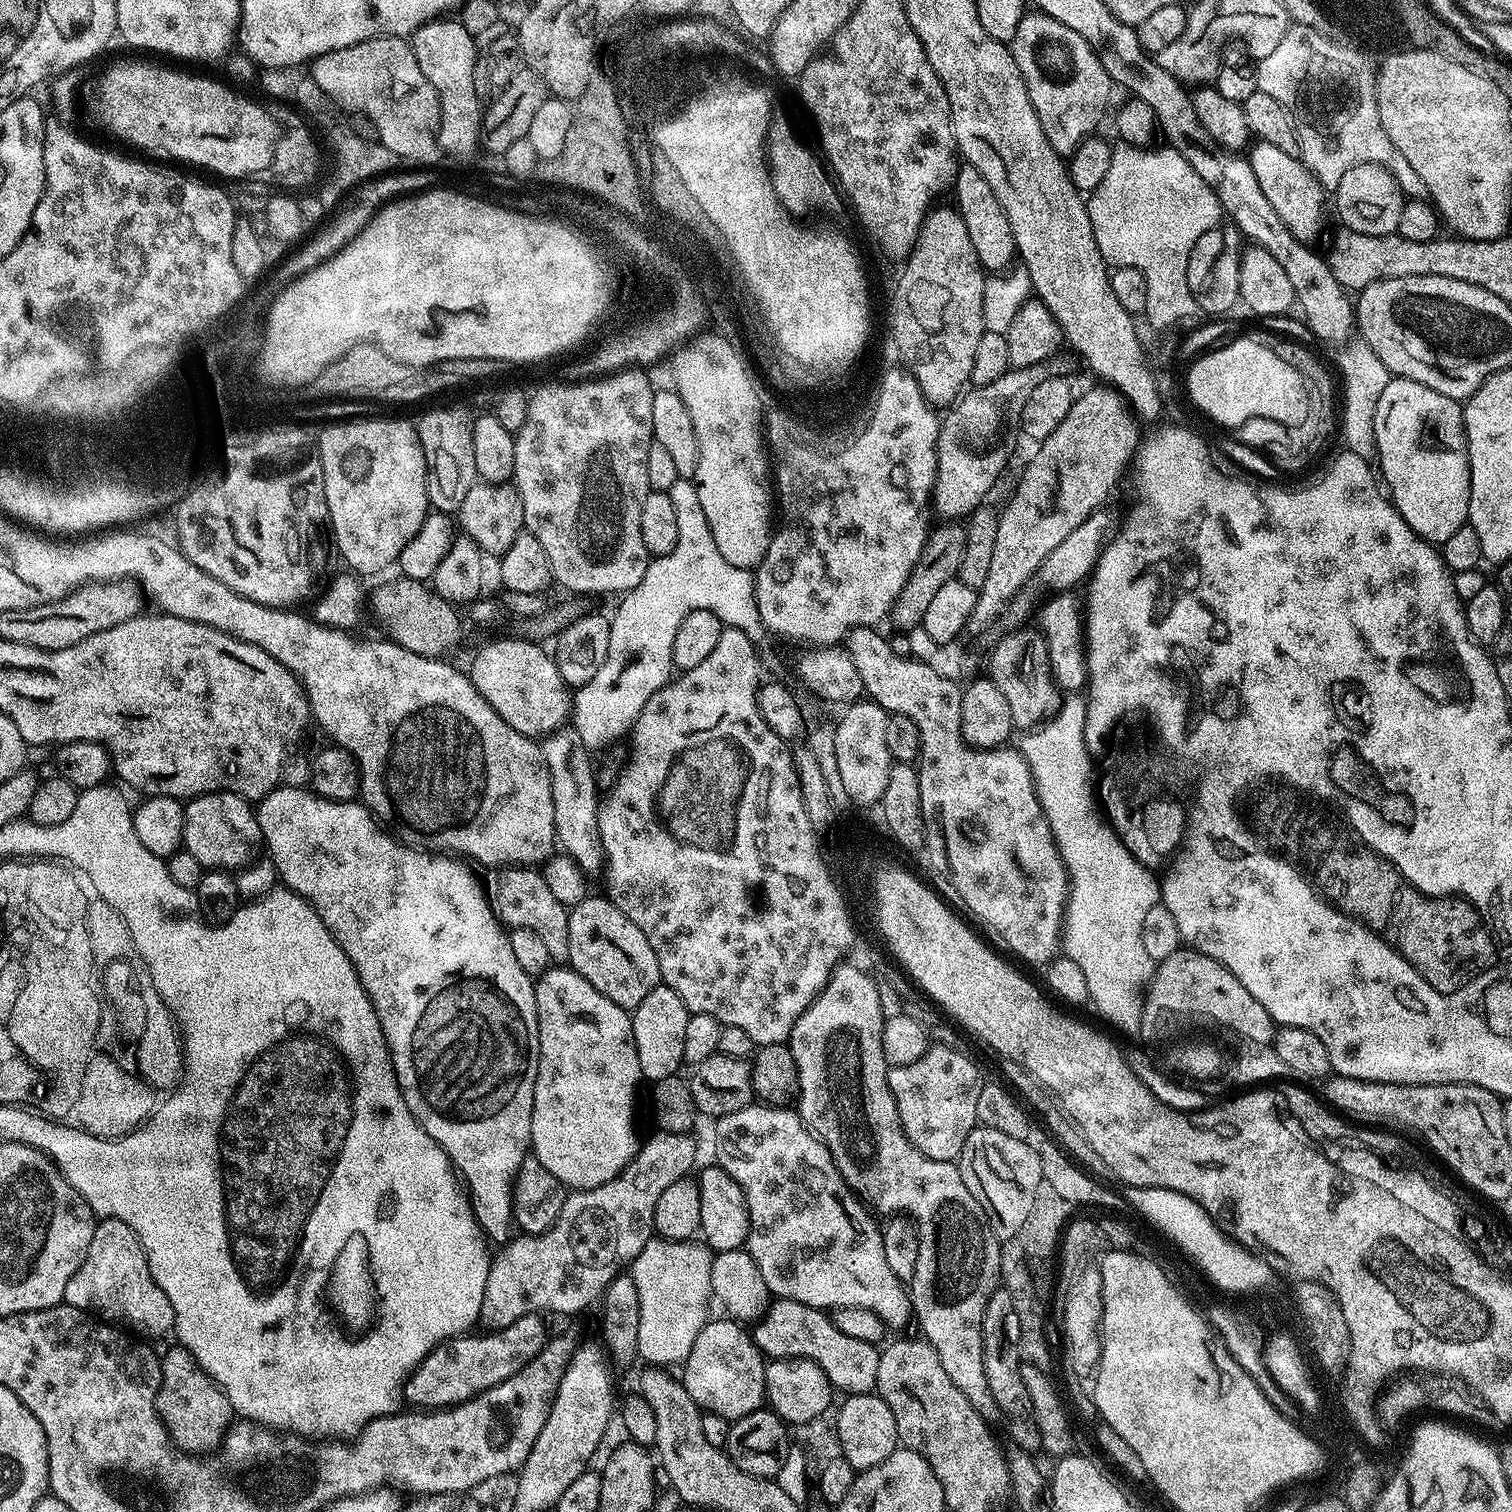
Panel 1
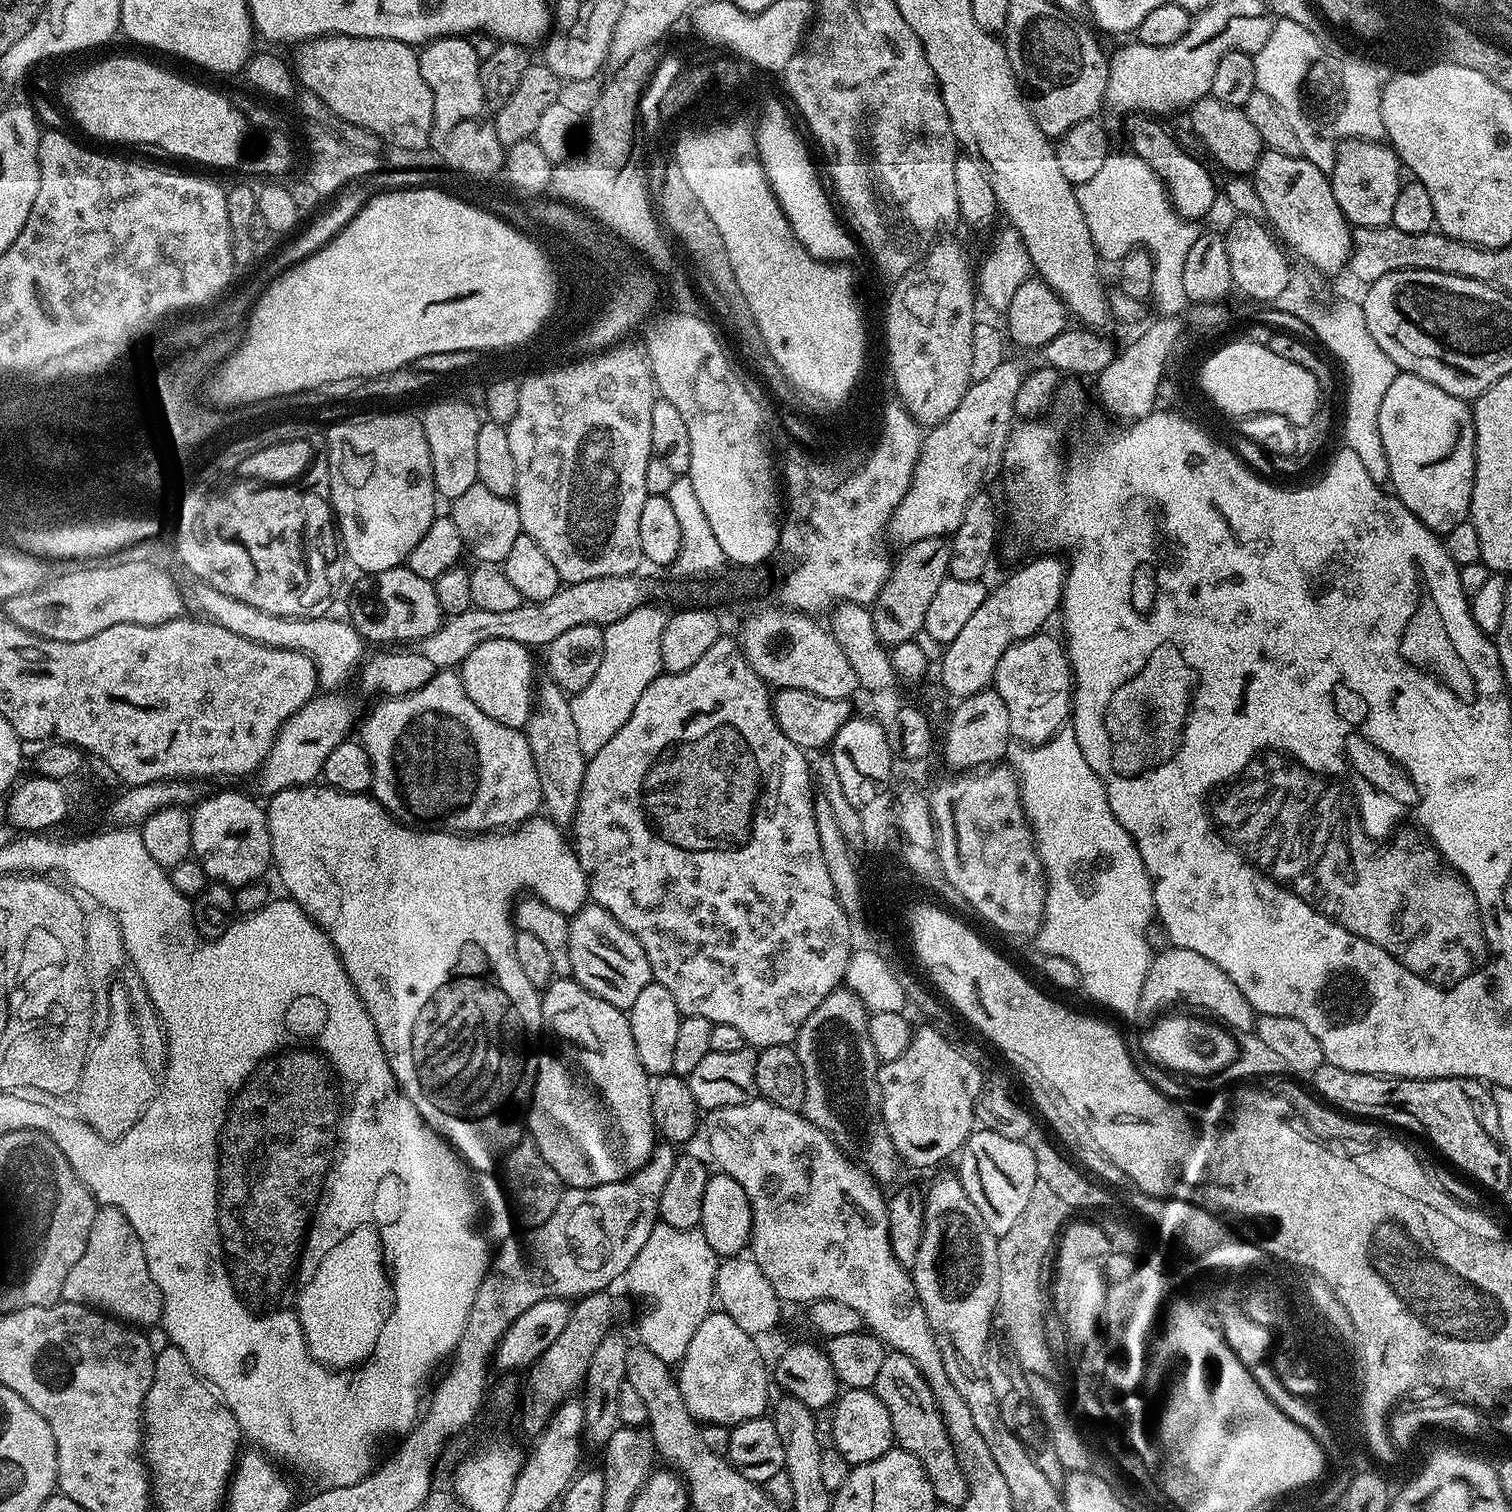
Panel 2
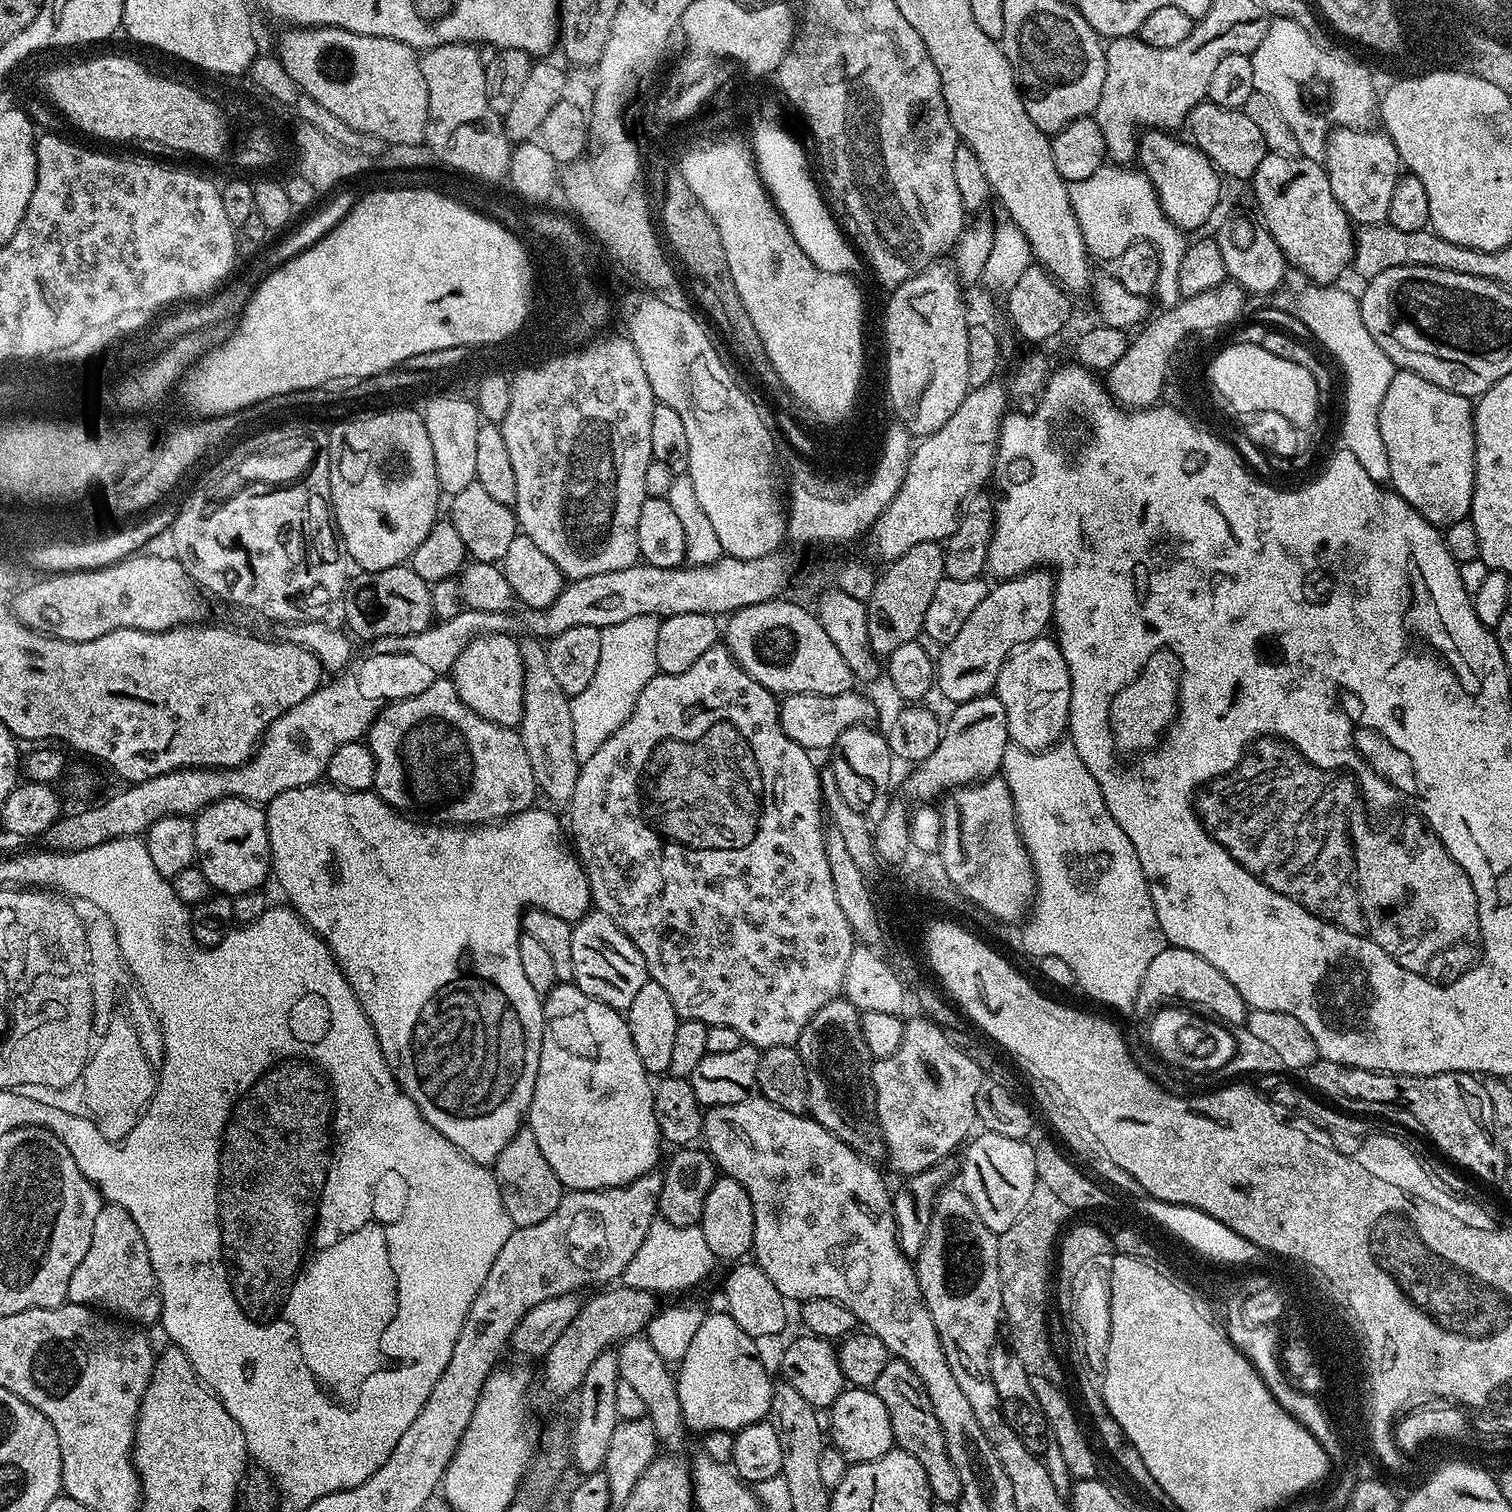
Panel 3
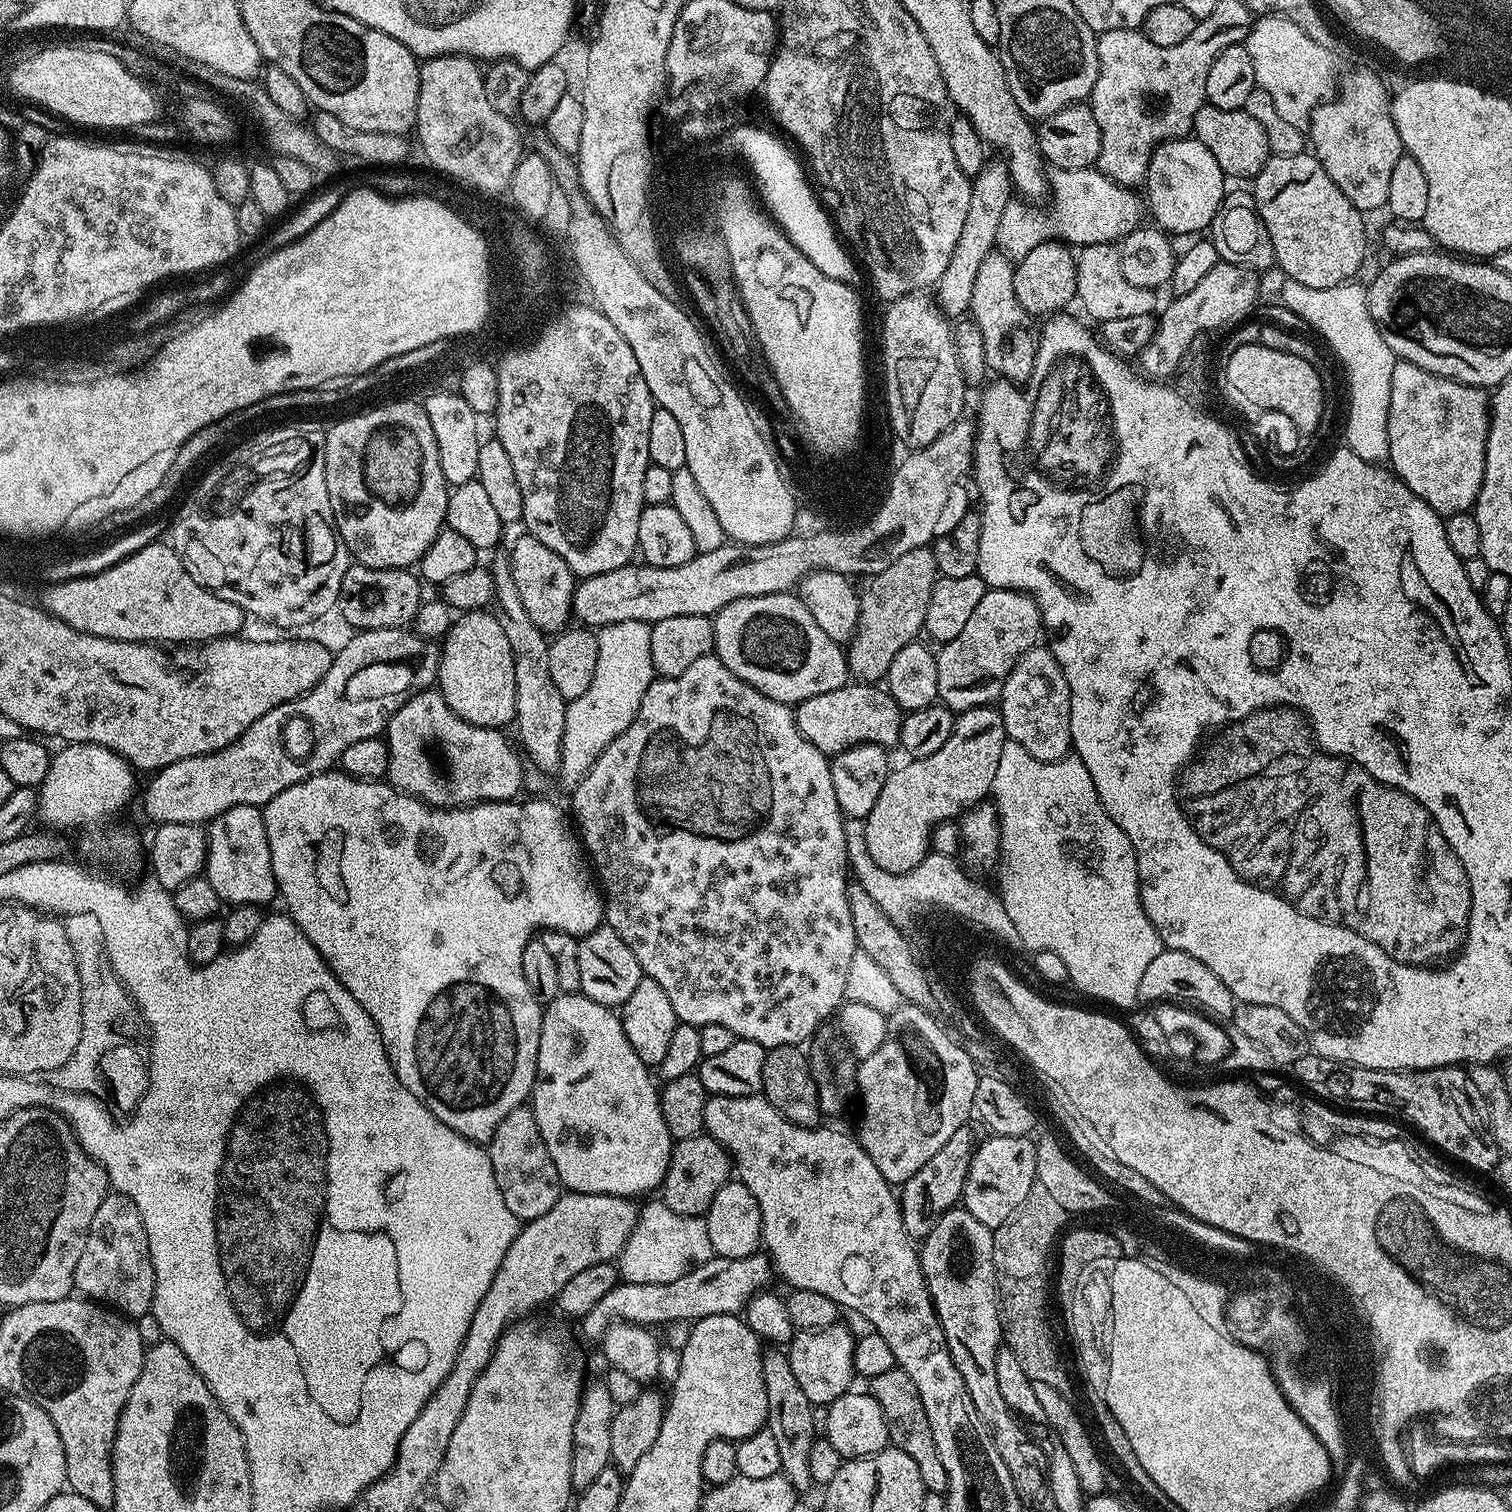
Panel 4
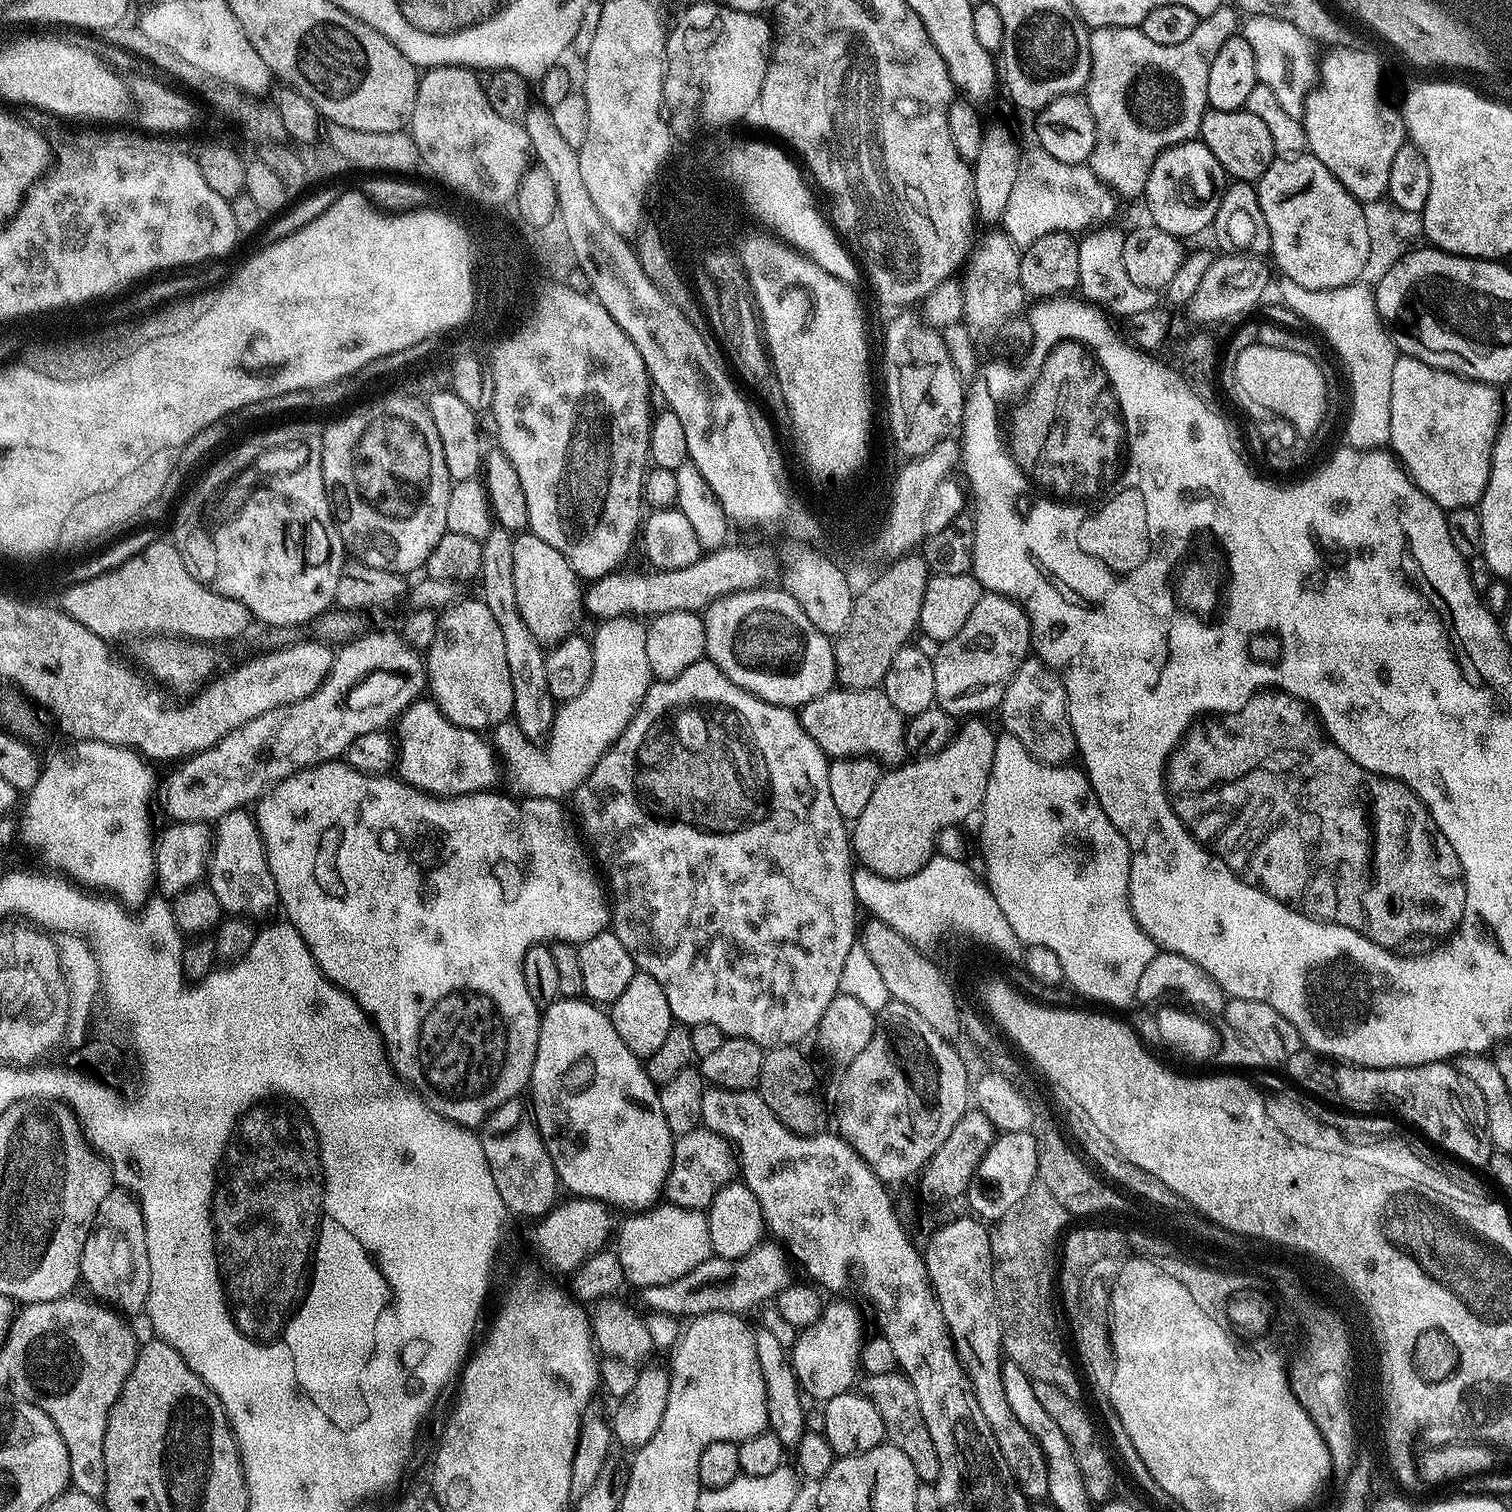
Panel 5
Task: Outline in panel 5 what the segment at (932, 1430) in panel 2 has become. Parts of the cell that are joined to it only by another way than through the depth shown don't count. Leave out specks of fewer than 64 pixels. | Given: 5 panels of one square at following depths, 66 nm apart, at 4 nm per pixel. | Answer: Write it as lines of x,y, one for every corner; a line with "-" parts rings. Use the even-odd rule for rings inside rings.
897,1370
886,1374
865,1375
858,1384
859,1391
870,1402
882,1418
887,1443
898,1446
914,1466
914,1474
922,1484
935,1485
938,1478
938,1450
934,1450
934,1438
926,1430
926,1418
922,1418
922,1406
918,1406
918,1394
903,1372

